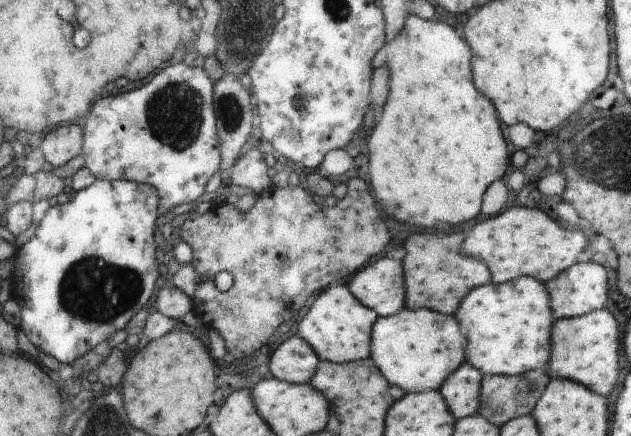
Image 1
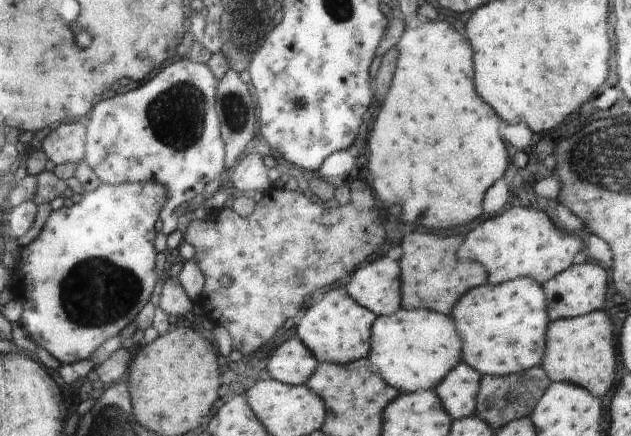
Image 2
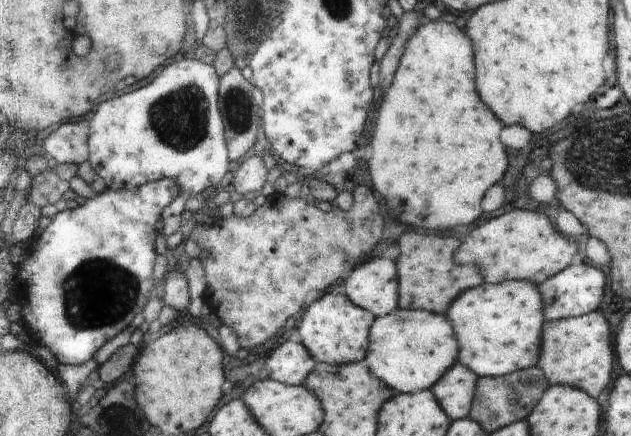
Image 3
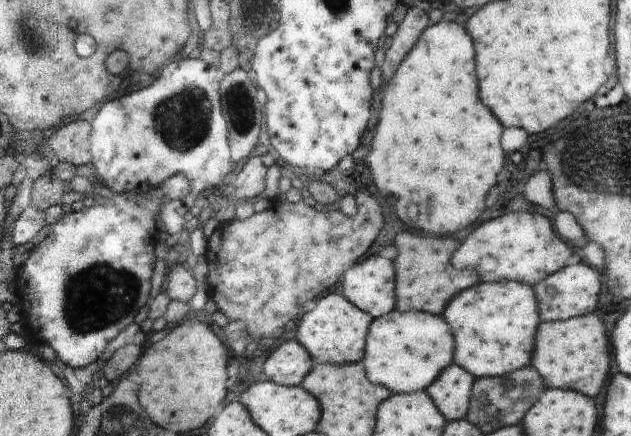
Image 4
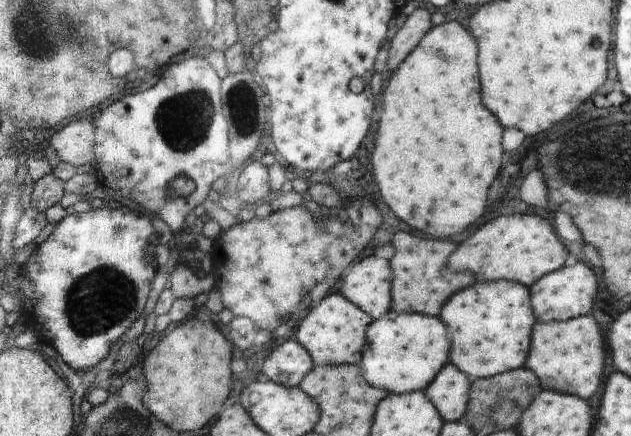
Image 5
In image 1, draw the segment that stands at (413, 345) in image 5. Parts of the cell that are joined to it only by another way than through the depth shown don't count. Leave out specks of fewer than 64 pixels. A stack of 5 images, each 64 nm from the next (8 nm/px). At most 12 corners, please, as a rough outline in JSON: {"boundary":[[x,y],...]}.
{"boundary":[[454,316],[375,322],[370,358],[408,392],[439,391],[467,360]]}

